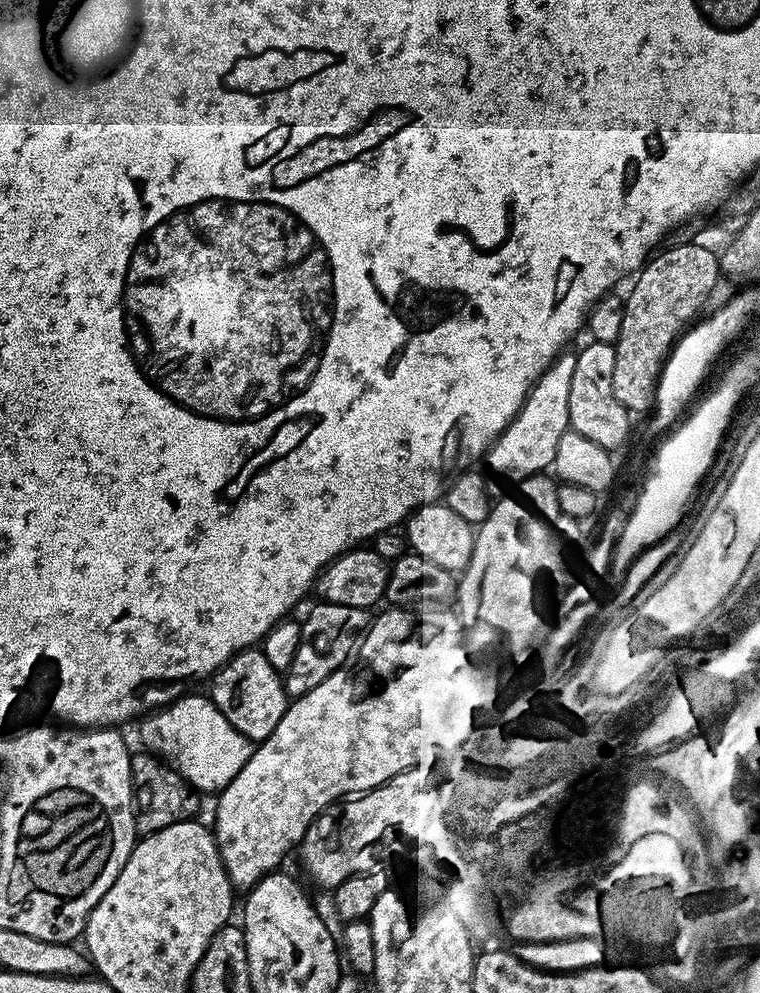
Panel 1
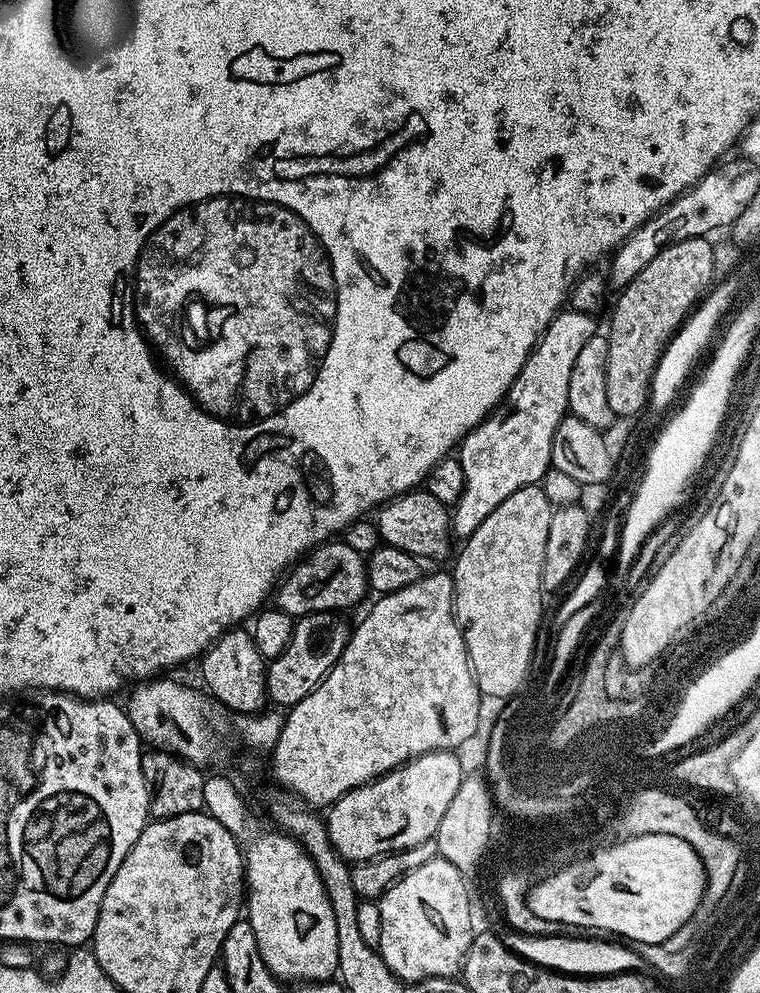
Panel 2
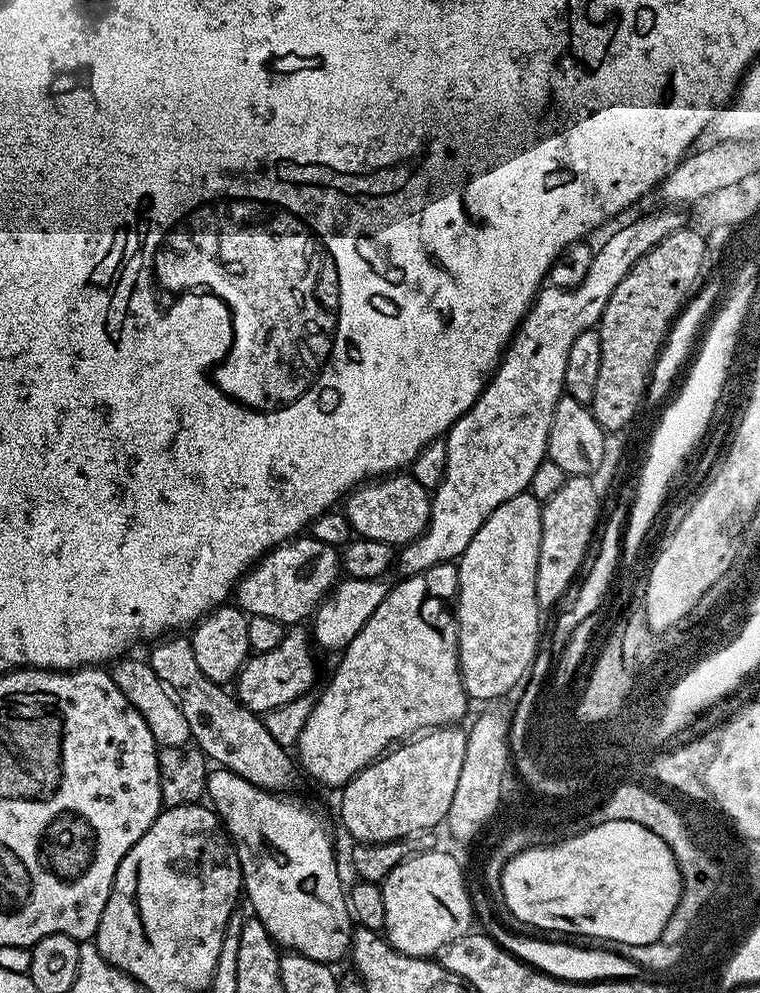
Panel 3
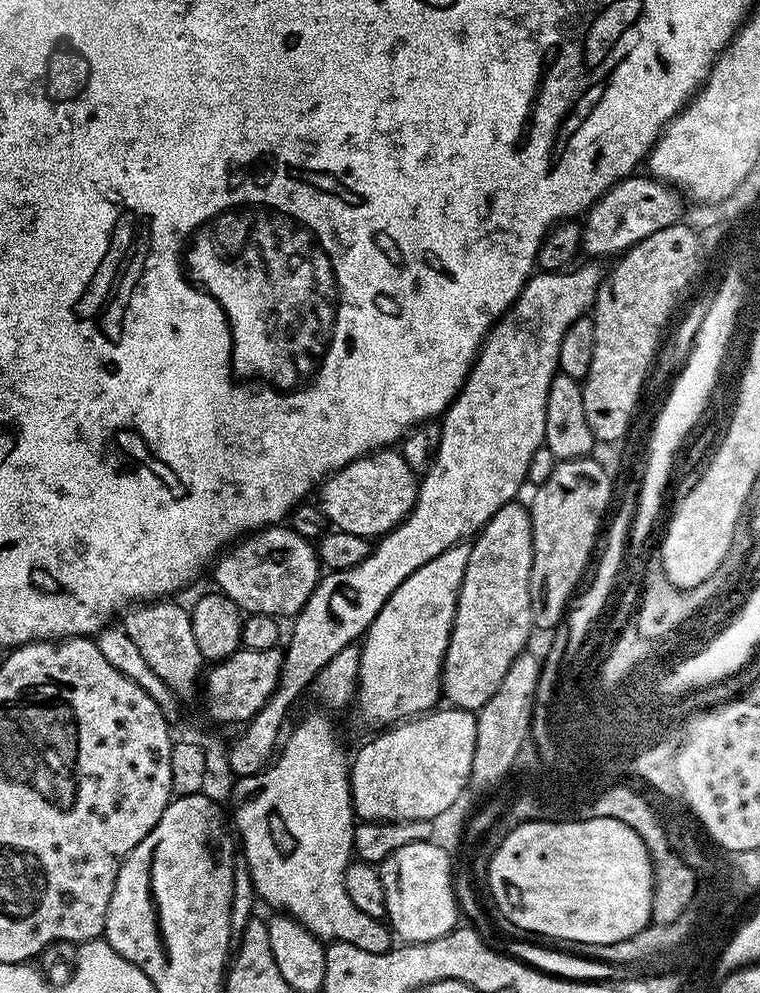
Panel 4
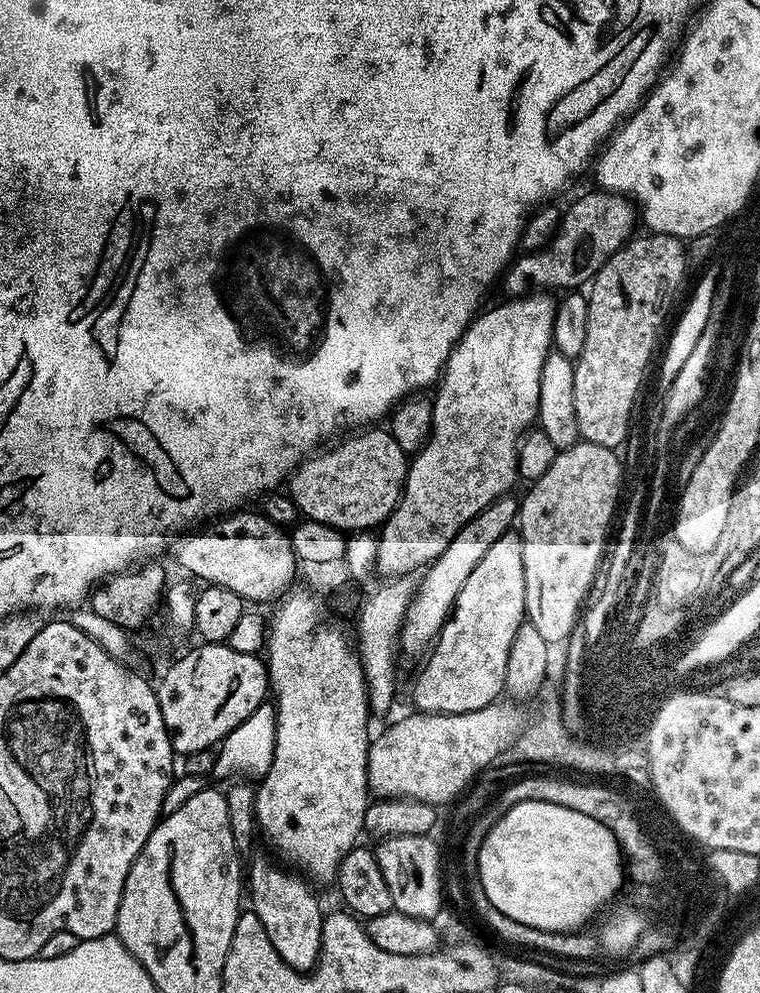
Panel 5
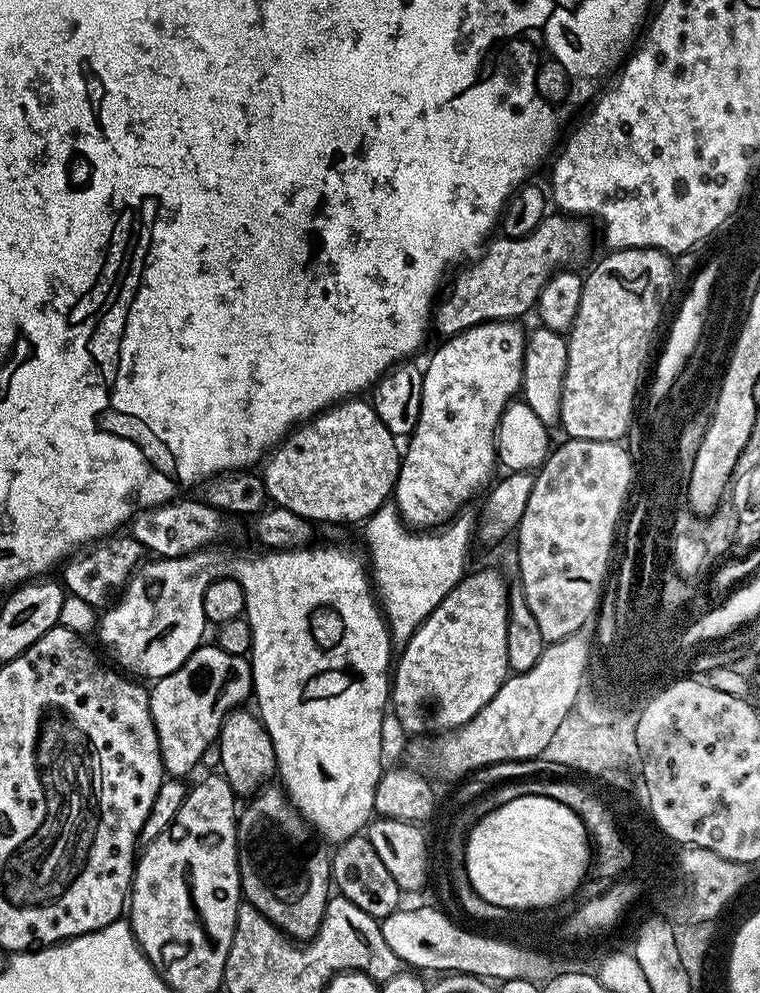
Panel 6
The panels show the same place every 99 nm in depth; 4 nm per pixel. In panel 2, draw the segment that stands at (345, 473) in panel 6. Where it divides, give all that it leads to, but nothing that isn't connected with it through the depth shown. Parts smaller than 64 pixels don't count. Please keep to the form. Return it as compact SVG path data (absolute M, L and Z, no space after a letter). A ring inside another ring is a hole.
M426 490L403 492L389 500L375 513L374 523L383 543L425 561L442 559L451 550L454 541L449 505L438 502L438 498Z

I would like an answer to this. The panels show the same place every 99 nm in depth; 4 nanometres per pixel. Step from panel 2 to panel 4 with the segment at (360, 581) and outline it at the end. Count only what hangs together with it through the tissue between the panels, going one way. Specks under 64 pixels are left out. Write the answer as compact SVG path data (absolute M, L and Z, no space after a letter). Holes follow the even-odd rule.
M273 526L235 541L215 561L211 572L216 579L215 587L235 602L241 612L294 618L320 583L322 565L313 541L299 536L291 526Z

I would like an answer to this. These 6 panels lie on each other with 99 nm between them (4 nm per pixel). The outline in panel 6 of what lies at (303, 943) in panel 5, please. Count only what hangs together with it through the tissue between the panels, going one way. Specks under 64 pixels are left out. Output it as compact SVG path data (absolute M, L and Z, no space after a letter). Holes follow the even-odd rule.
M265 786L239 809L236 821L236 853L240 867L240 890L243 899L252 904L274 926L297 942L307 942L316 937L324 911L330 899L332 883L332 857L325 841L314 831L311 824L292 805L283 787Z

